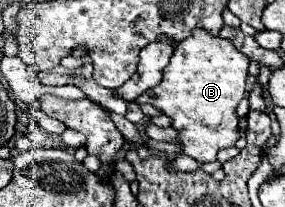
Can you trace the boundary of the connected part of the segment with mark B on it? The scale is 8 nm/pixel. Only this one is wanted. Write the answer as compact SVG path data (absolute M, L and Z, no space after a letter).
M194 30L190 38L174 48L170 64L164 68L162 82L150 90L150 94L142 94L140 104L152 104L172 120L170 126L178 130L176 144L182 146L182 154L200 164L214 162L222 148L236 146L240 138L236 106L246 94L246 78L246 56L242 56L234 44L206 34L206 30Z

